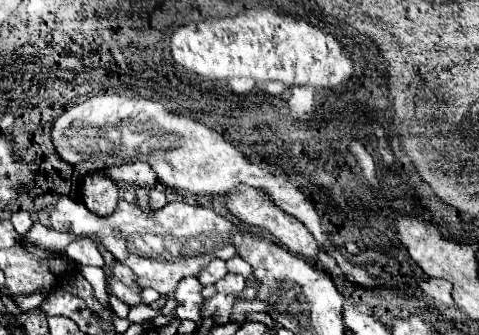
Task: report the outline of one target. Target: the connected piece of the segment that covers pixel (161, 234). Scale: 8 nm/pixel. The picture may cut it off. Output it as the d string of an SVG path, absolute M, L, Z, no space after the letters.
M58 197L52 205L50 221L56 231L98 235L116 261L136 273L140 287L152 287L160 295L174 291L184 277L198 277L212 259L232 259L238 255L238 249L230 239L230 231L236 229L232 221L218 215L214 209L194 207L182 201L168 203L158 211L142 211L120 199L120 207L112 215L98 217L82 203L70 197Z

